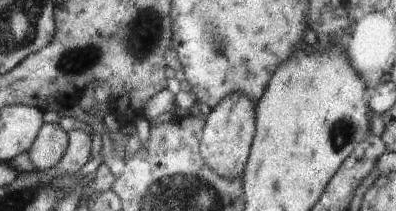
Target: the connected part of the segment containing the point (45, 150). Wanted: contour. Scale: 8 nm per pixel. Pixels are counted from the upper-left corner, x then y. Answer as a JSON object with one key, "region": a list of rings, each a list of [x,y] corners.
{"region":[[[43,123],[32,148],[28,150],[30,162],[39,170],[53,168],[64,156],[68,144],[69,133],[64,131],[58,123]]]}

